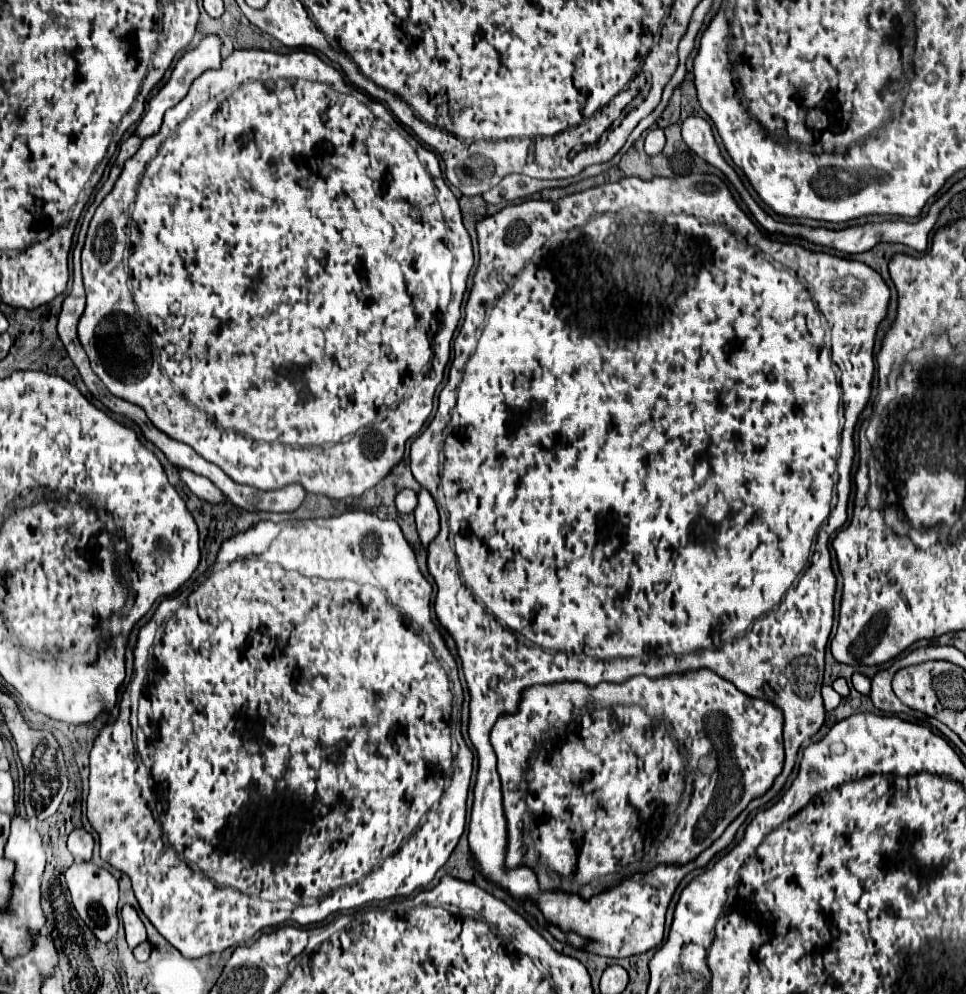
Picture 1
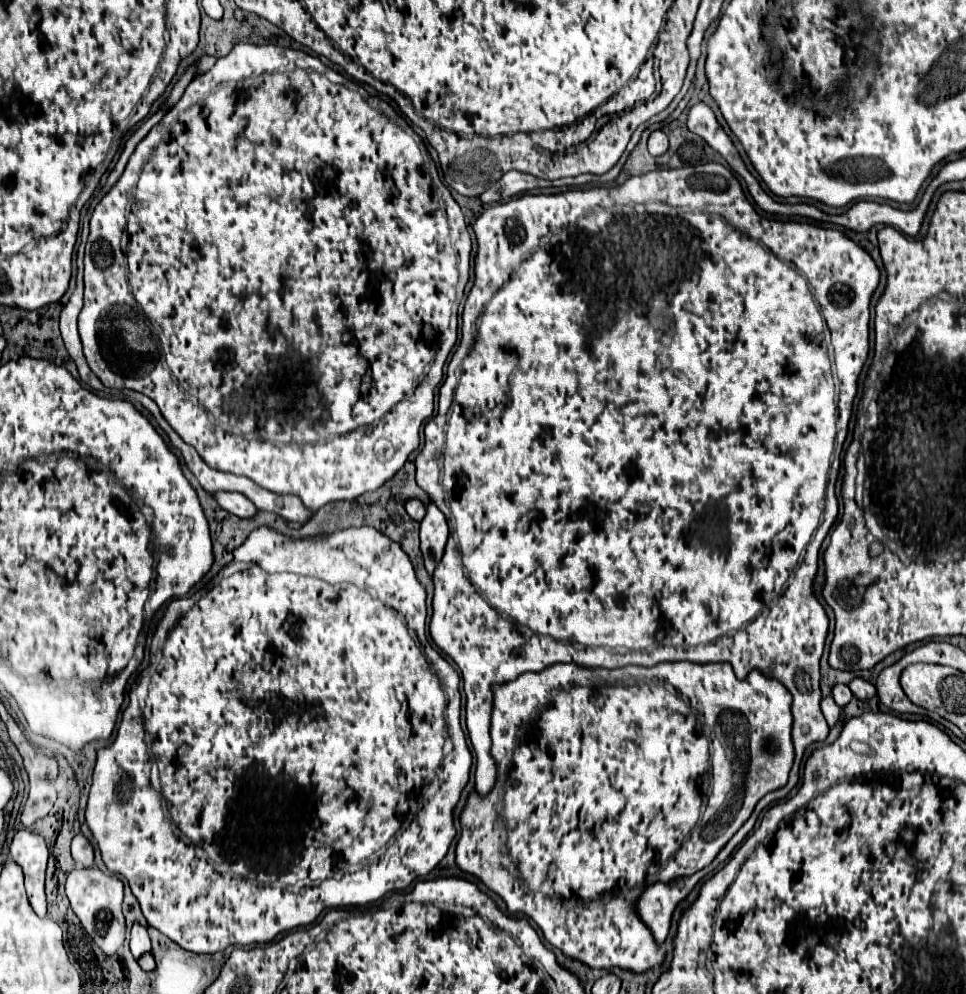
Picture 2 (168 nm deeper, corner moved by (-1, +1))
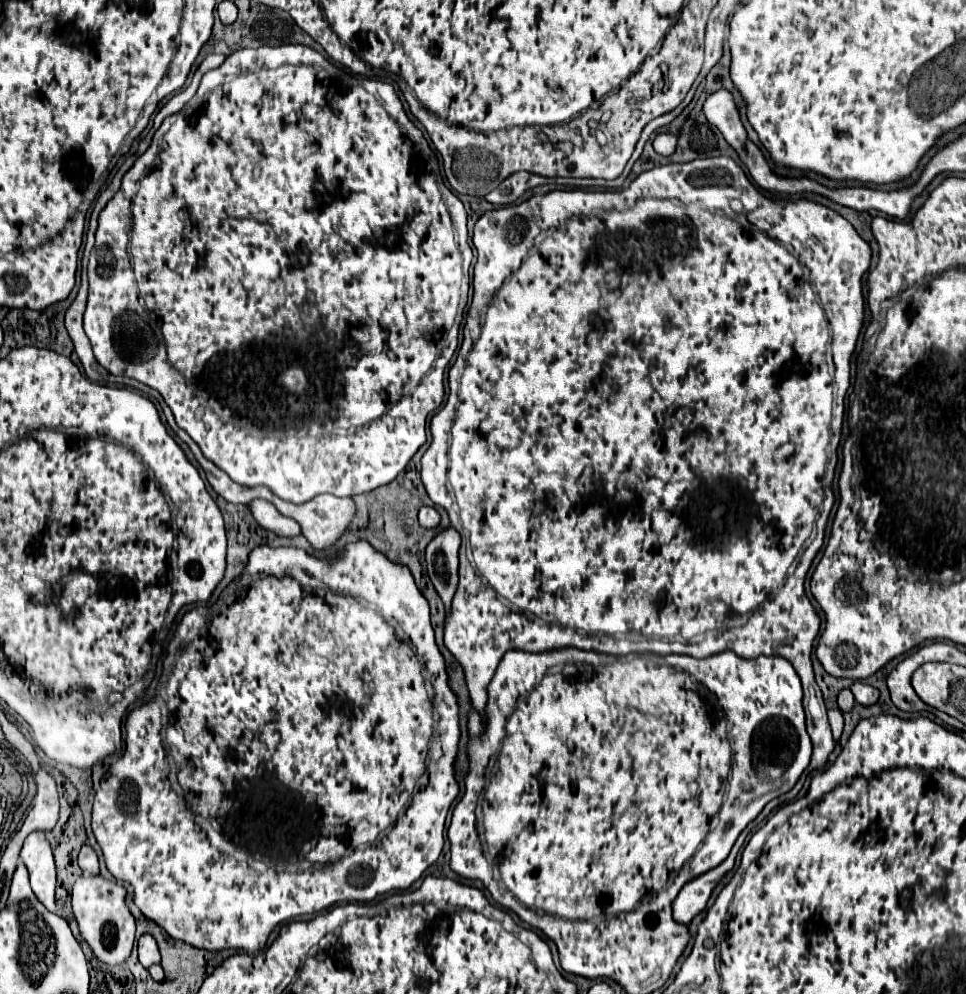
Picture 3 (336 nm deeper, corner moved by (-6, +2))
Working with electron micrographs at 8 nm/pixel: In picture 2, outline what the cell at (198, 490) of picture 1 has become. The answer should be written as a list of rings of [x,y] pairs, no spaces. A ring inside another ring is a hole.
[[[214,492],[212,496],[214,496],[214,500],[216,500],[226,512],[236,514],[238,518],[250,518],[250,516],[256,514],[254,504],[252,504],[246,496],[238,494],[238,492]]]

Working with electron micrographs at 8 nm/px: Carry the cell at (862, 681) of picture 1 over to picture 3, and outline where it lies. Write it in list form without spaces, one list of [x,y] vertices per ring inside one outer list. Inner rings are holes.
[[[859,681],[851,687],[851,693],[855,695],[855,701],[857,701],[859,705],[865,705],[865,707],[877,703],[877,699],[879,699],[879,691],[877,691],[875,687],[865,685],[865,683],[859,683]]]

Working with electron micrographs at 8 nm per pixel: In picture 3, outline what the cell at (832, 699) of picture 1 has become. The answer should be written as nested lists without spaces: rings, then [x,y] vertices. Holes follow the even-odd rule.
[[[839,709],[829,711],[829,723],[831,723],[831,729],[833,729],[833,739],[839,741],[841,731],[843,731],[843,715],[841,715]]]

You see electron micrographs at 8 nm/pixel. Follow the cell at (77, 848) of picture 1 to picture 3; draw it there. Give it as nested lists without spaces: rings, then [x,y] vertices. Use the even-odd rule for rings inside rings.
[[[83,845],[83,847],[81,847],[79,867],[81,867],[87,875],[99,875],[99,861],[97,861],[95,851],[93,851],[89,845]]]

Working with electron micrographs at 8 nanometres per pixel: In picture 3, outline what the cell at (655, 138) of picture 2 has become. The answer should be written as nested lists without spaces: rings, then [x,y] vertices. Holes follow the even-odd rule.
[[[661,133],[661,135],[657,135],[655,141],[653,141],[653,149],[655,149],[659,155],[665,155],[665,157],[673,155],[675,147],[677,147],[677,137],[671,135],[671,133]]]

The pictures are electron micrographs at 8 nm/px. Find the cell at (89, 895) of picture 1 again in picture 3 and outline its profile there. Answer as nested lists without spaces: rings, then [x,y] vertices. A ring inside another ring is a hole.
[[[83,875],[77,879],[73,887],[73,915],[77,919],[81,937],[91,947],[93,955],[107,963],[107,965],[123,965],[133,949],[135,939],[135,919],[131,911],[125,905],[125,887],[119,883],[113,883],[109,879],[103,879],[101,875]]]

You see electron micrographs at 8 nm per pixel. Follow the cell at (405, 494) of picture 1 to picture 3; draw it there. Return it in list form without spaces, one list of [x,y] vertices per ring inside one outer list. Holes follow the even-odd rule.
[[[421,507],[421,511],[419,511],[419,523],[425,529],[435,529],[439,525],[439,521],[441,521],[441,517],[439,517],[439,513],[433,507]]]

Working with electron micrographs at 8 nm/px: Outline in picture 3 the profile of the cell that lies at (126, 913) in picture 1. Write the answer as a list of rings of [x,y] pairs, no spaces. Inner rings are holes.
[[[149,933],[141,935],[141,939],[139,939],[139,961],[141,961],[141,965],[145,969],[149,969],[155,963],[161,963],[161,955],[159,955],[157,943]]]

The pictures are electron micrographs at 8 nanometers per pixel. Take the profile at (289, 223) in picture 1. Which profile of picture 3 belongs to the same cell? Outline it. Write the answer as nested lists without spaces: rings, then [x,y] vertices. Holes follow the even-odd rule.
[[[285,44],[273,47],[263,45],[257,49],[244,48],[235,51],[225,59],[220,67],[204,74],[194,97],[179,113],[175,113],[174,118],[172,115],[163,121],[153,136],[151,147],[125,173],[121,189],[113,195],[113,199],[107,203],[107,207],[99,213],[99,227],[95,233],[97,241],[95,241],[95,247],[93,247],[91,257],[89,257],[89,301],[87,301],[87,311],[85,311],[85,333],[93,345],[95,359],[113,375],[133,377],[133,379],[157,389],[161,393],[161,397],[165,399],[165,403],[169,405],[169,409],[173,411],[177,425],[183,431],[187,431],[187,435],[201,447],[201,451],[207,459],[211,459],[215,465],[219,465],[239,485],[247,485],[247,487],[265,485],[277,497],[281,497],[289,503],[305,503],[321,493],[333,493],[333,495],[343,495],[343,497],[351,495],[353,497],[353,495],[367,493],[367,491],[373,491],[381,485],[391,483],[407,467],[407,463],[411,461],[415,451],[425,443],[427,415],[431,411],[435,411],[443,401],[443,395],[445,395],[443,371],[449,365],[449,361],[457,349],[453,321],[455,321],[455,313],[457,313],[457,305],[459,305],[459,287],[461,287],[461,277],[463,277],[461,263],[463,263],[465,271],[469,269],[469,263],[471,263],[471,247],[467,243],[467,213],[463,209],[463,203],[457,199],[451,189],[438,180],[435,174],[437,173],[435,165],[437,163],[435,163],[435,155],[433,155],[431,147],[429,147],[422,132],[415,127],[412,121],[409,121],[392,85],[378,79],[349,75],[347,71],[333,67],[323,55],[319,55],[314,49],[302,44]],[[299,371],[303,371],[303,375],[309,377],[307,391],[299,387]]]

